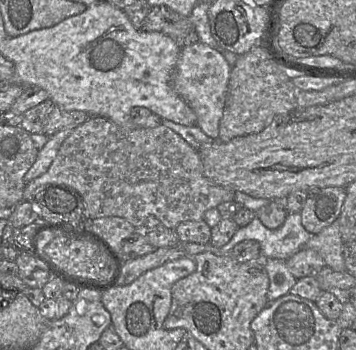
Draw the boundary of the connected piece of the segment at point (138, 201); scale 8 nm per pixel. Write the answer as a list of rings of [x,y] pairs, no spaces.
[[[90,116],[72,130],[48,170],[26,183],[23,201],[32,202],[37,189],[50,184],[66,185],[75,189],[82,197],[91,220],[109,216],[122,217],[135,229],[146,229],[146,219],[153,215],[165,227],[176,230],[181,222],[202,220],[207,210],[223,202],[234,201],[236,192],[206,177],[198,150],[167,126],[160,124],[156,127],[124,130],[111,120],[99,116]]]

